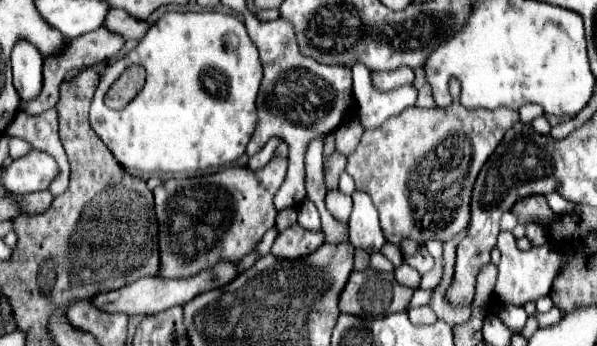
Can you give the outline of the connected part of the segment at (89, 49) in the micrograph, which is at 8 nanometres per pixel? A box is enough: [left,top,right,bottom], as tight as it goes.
[26,28,124,116]

